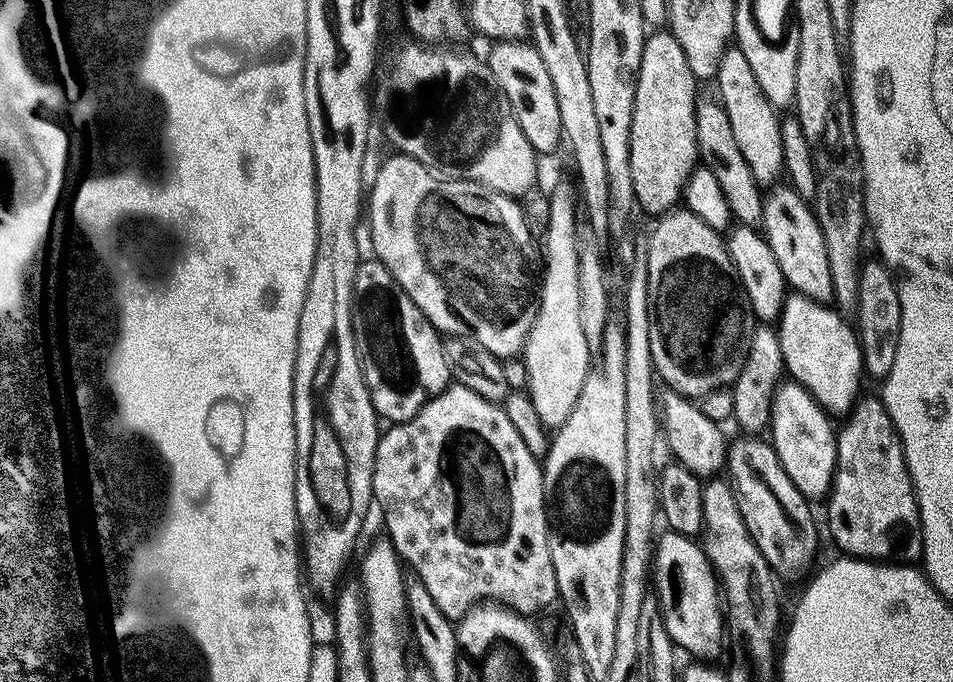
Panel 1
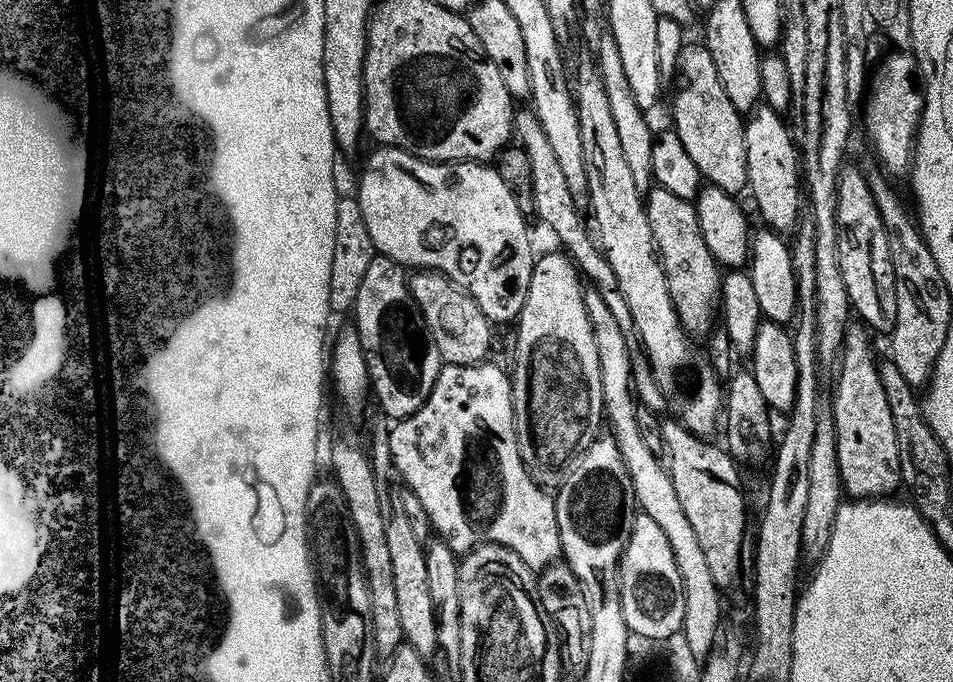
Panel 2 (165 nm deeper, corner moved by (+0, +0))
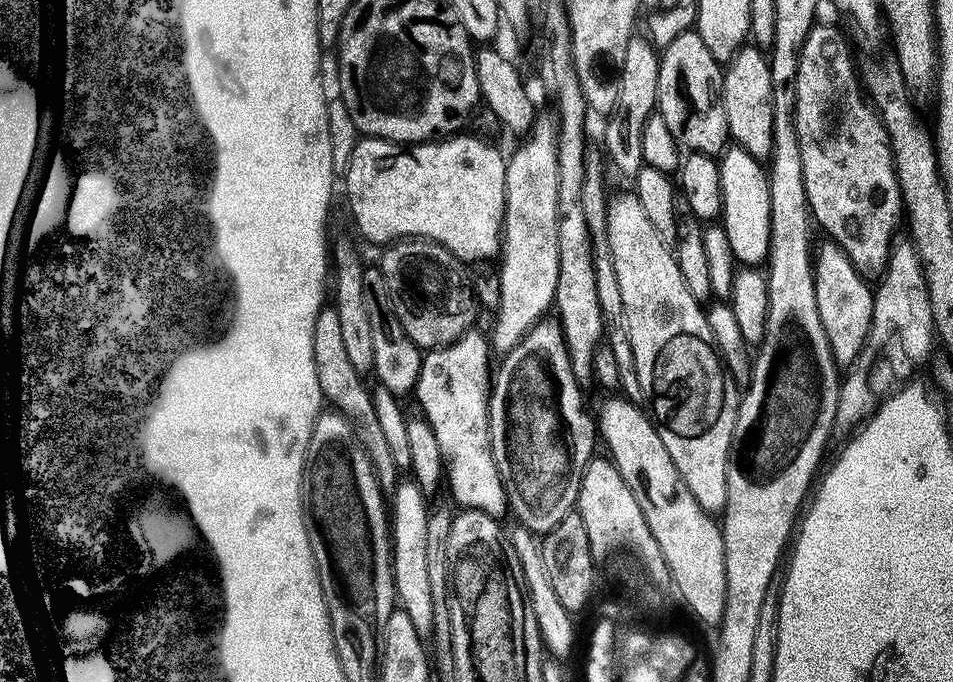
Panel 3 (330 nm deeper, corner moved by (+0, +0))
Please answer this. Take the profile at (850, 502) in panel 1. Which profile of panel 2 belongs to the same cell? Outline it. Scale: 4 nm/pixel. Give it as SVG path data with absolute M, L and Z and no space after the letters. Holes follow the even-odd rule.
M856 322L849 327L844 335L844 355L840 357L835 377L836 397L830 400L836 423L840 482L843 491L860 502L891 497L888 495L902 484L898 438L894 438L894 417L890 414L890 402L886 402L878 355L872 349L871 338L869 329L863 323Z

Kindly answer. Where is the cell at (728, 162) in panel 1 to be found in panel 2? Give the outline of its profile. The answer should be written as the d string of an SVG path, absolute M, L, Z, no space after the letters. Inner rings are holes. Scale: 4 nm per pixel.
M685 43L678 57L680 81L676 84L676 93L672 96L671 127L682 142L682 150L690 154L690 162L698 166L701 177L711 187L731 192L743 193L748 187L746 174L746 142L744 141L744 125L741 113L726 98L726 90L714 70L713 59L710 58L703 43Z

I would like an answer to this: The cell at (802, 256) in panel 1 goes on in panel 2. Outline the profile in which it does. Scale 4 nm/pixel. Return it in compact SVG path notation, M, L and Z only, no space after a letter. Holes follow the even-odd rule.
M760 106L747 117L744 125L747 191L752 192L752 200L761 218L769 224L765 225L776 234L788 232L795 226L800 216L800 200L802 204L802 164L798 159L798 144L792 141L780 116L777 109Z

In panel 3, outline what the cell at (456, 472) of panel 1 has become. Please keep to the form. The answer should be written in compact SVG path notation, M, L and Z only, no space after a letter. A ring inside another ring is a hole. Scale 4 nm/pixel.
M469 330L452 344L446 344L443 348L434 348L425 351L420 366L418 391L424 406L426 418L434 430L440 448L448 461L447 479L452 482L452 492L460 503L461 509L483 509L484 488L501 487L500 474L496 470L497 453L494 454L492 434L490 431L490 372L488 367L494 358L490 340L477 330Z

